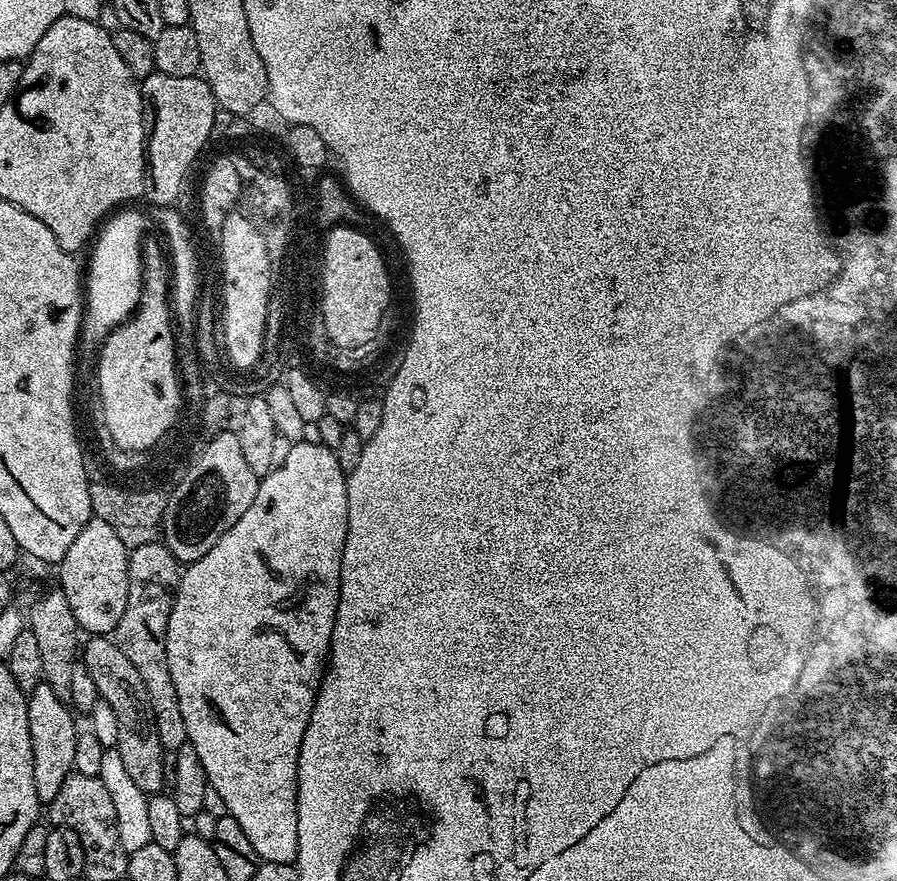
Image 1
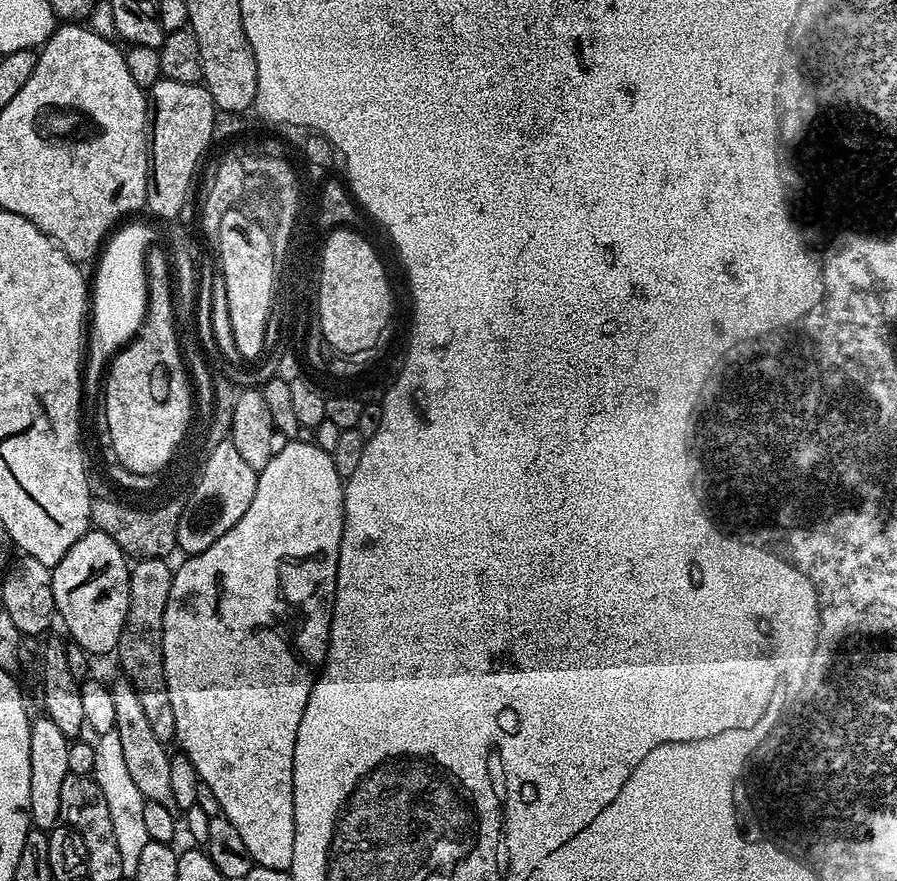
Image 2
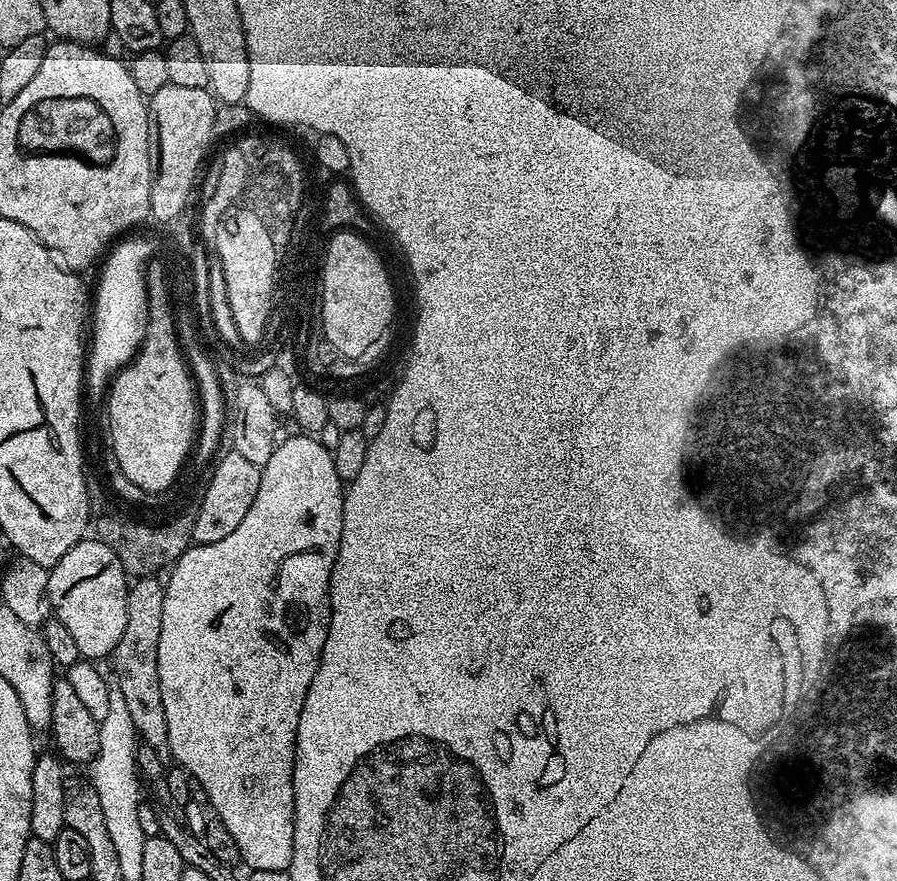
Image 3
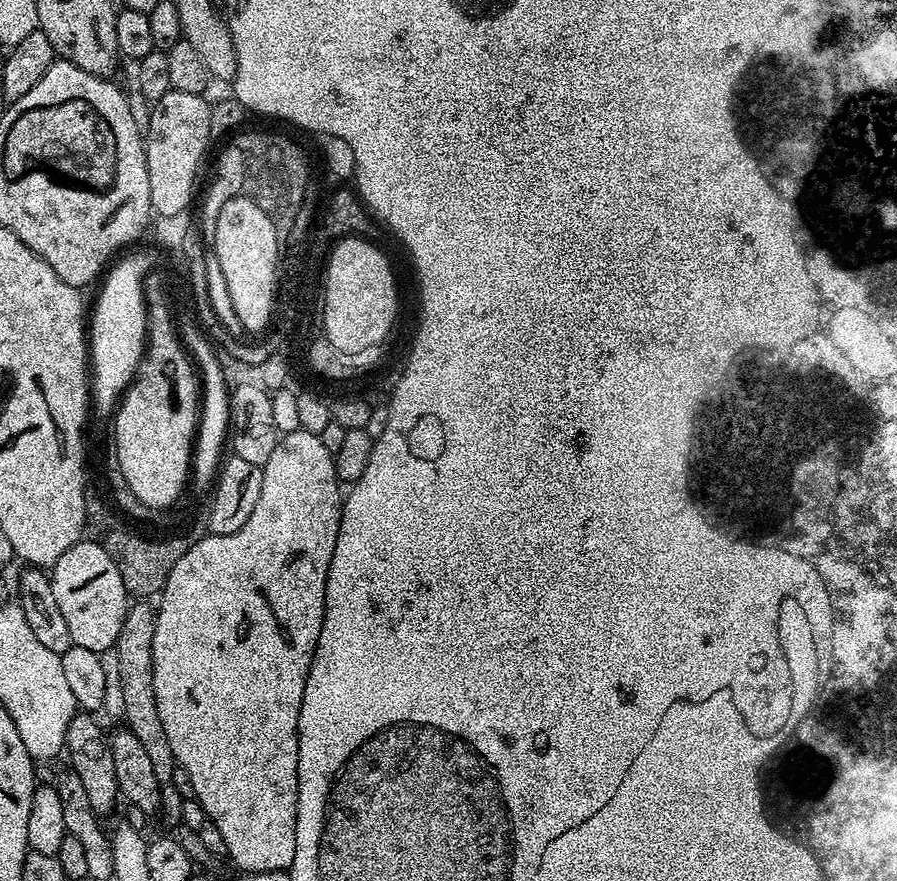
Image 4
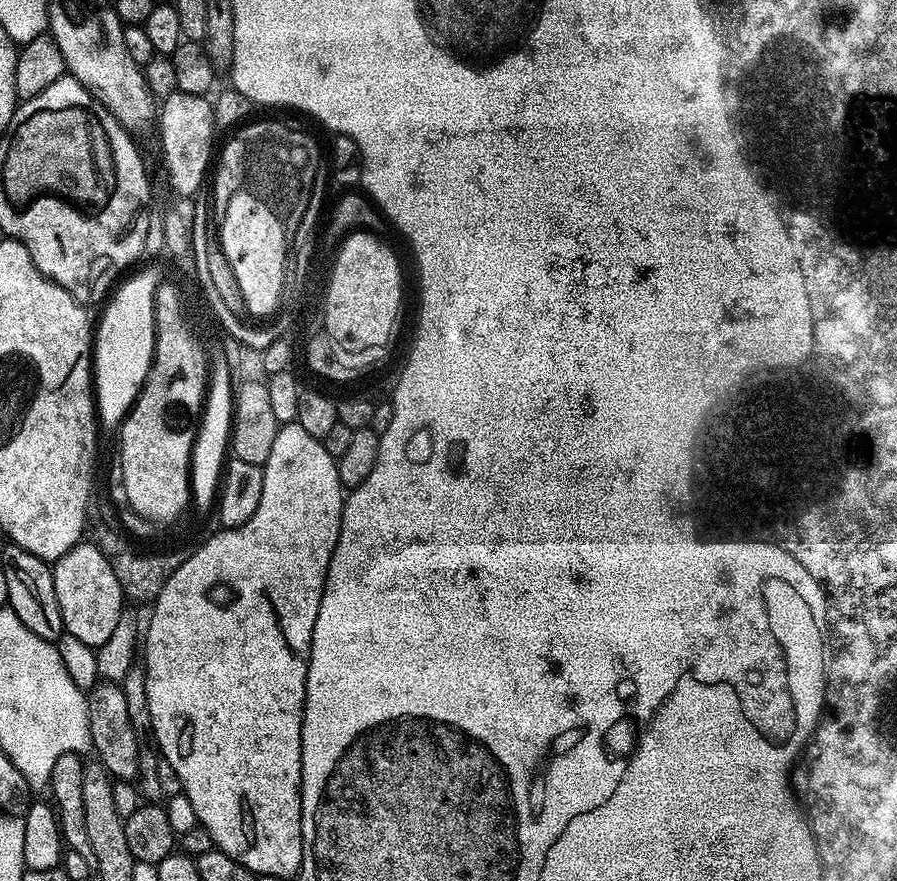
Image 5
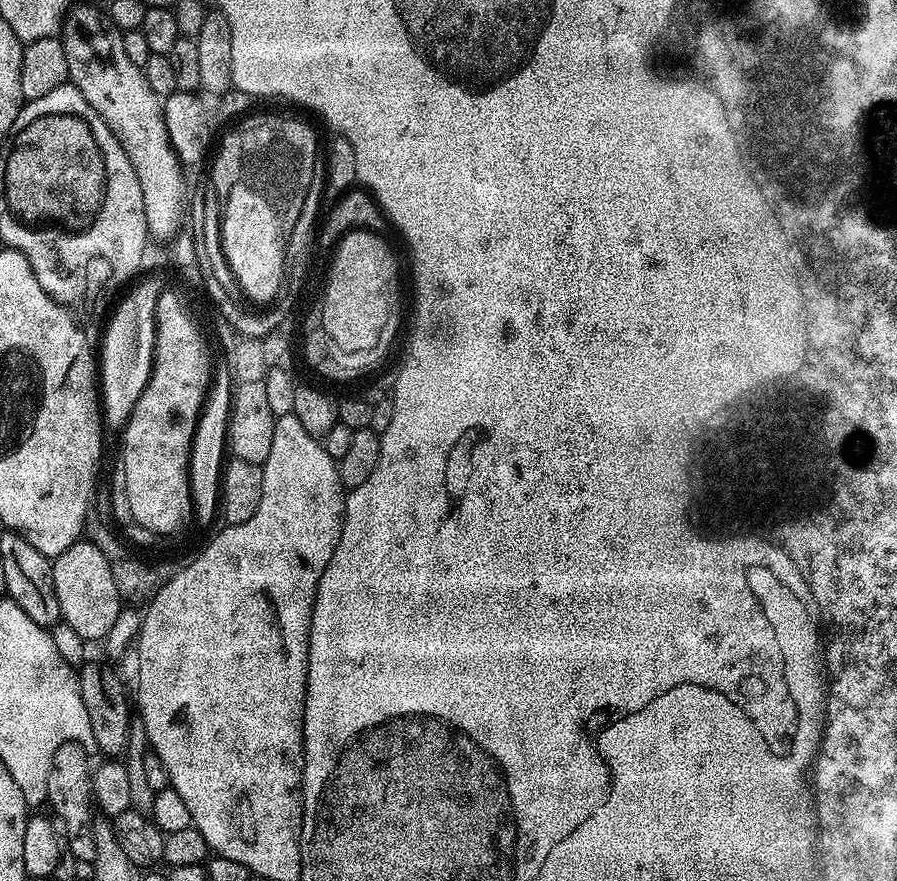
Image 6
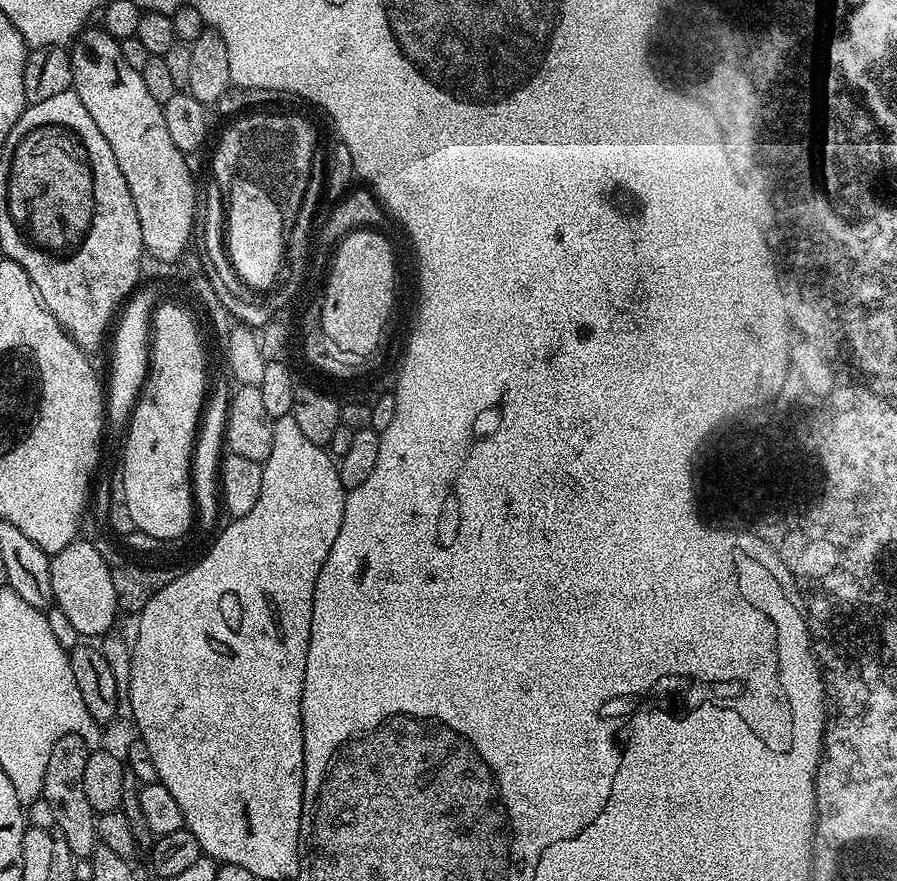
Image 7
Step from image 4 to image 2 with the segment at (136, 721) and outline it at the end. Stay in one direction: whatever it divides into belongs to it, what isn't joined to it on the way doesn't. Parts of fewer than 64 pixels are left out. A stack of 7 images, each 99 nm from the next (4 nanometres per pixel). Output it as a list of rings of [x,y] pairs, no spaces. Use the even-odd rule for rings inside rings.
[[[155,556],[145,560],[137,559],[131,565],[128,577],[130,578],[130,606],[126,610],[126,622],[120,635],[120,641],[116,647],[115,659],[120,659],[119,671],[128,677],[128,681],[136,687],[138,698],[142,700],[142,710],[146,713],[146,719],[154,729],[154,735],[165,742],[175,741],[176,727],[174,726],[174,706],[170,706],[170,694],[166,686],[166,674],[164,673],[164,655],[162,654],[162,634],[164,633],[164,615],[166,614],[166,602],[170,598],[170,586],[172,585],[173,565],[168,565],[167,559]]]

